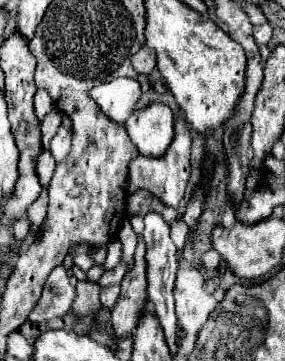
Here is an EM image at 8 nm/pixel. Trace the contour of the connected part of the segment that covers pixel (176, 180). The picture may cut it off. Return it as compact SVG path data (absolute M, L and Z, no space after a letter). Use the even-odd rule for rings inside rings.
M176 116L174 120L174 140L168 146L168 150L160 158L148 158L148 156L138 156L128 164L127 192L134 193L136 190L147 190L160 198L164 204L178 208L180 200L184 198L186 186L190 178L190 130L186 122Z

